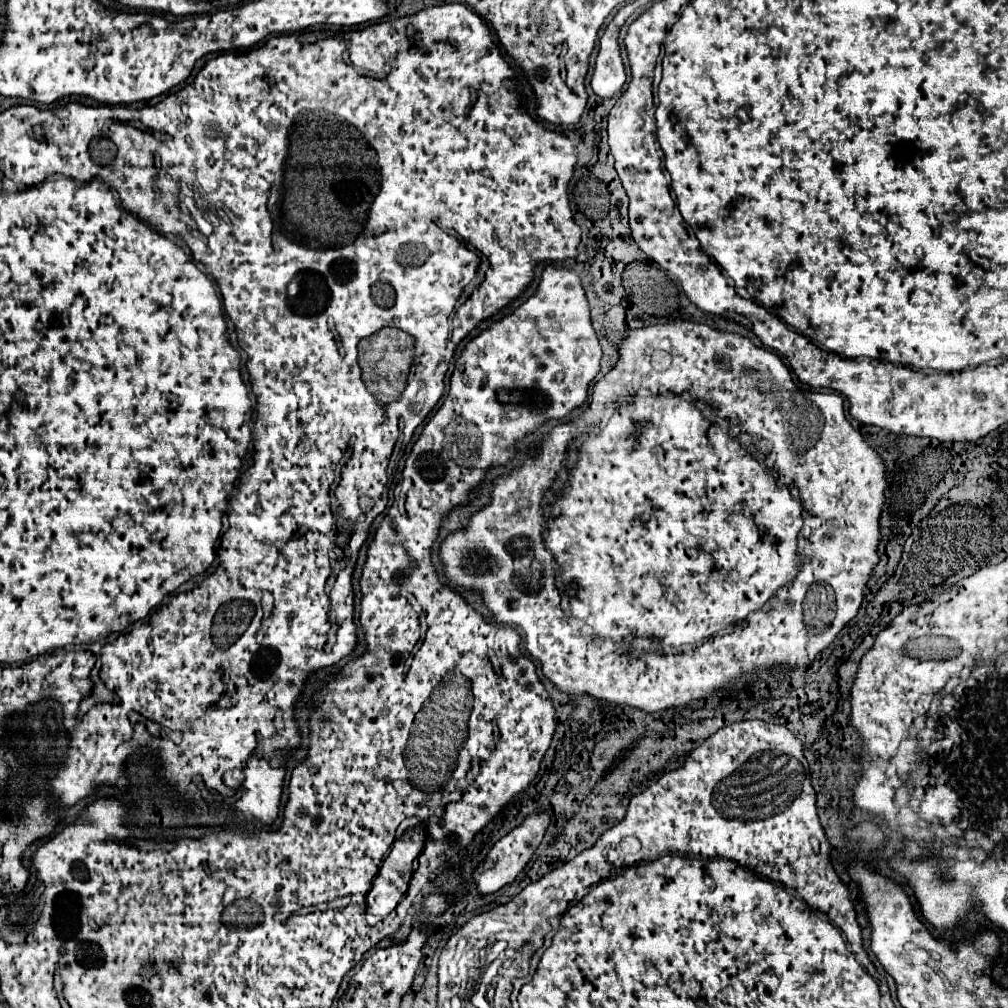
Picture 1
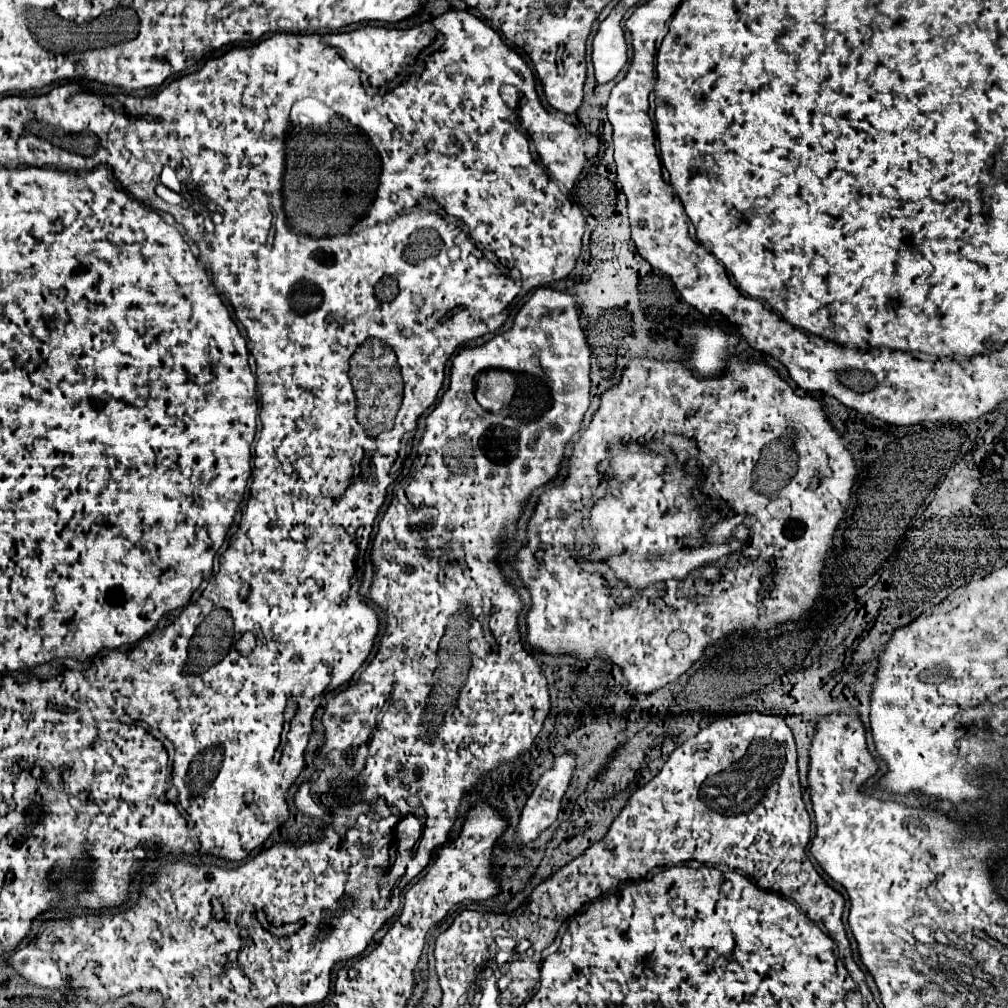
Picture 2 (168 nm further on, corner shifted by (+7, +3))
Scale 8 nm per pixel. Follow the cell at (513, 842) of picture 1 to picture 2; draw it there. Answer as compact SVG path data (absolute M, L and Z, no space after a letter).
M564 754L556 760L556 764L538 780L538 786L526 800L516 836L522 844L532 842L540 836L558 816L560 812L560 798L564 796L570 776L574 770L574 758L570 754Z

